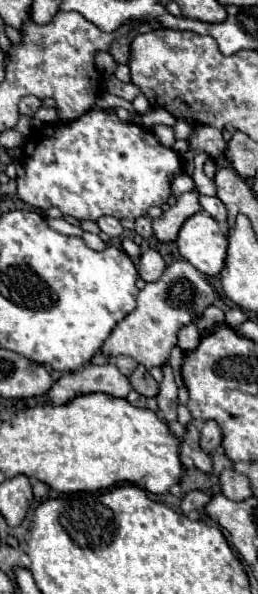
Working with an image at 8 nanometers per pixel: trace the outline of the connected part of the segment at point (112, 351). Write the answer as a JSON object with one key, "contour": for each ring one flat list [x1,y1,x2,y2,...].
{"contour":[[175,261,171,263,165,273,155,283,147,283,137,295,137,307,125,319,121,319,115,329,111,331,109,339,101,345,99,353,107,357,127,355,133,357,143,367,161,367,171,353,171,347,177,343,177,331,181,325,191,323,197,315,205,311,215,299,215,291,189,261]]}

